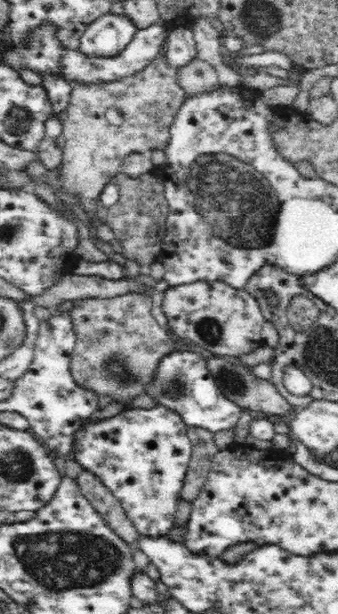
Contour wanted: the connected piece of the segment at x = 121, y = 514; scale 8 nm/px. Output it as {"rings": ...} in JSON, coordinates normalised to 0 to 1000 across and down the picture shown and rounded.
{"rings":[[[249,762],[225,777],[225,783],[251,811],[275,819],[281,831],[305,840],[322,857],[331,857],[376,884],[396,888],[411,876],[408,863],[382,845],[358,816],[334,806],[305,780],[272,765]]]}

